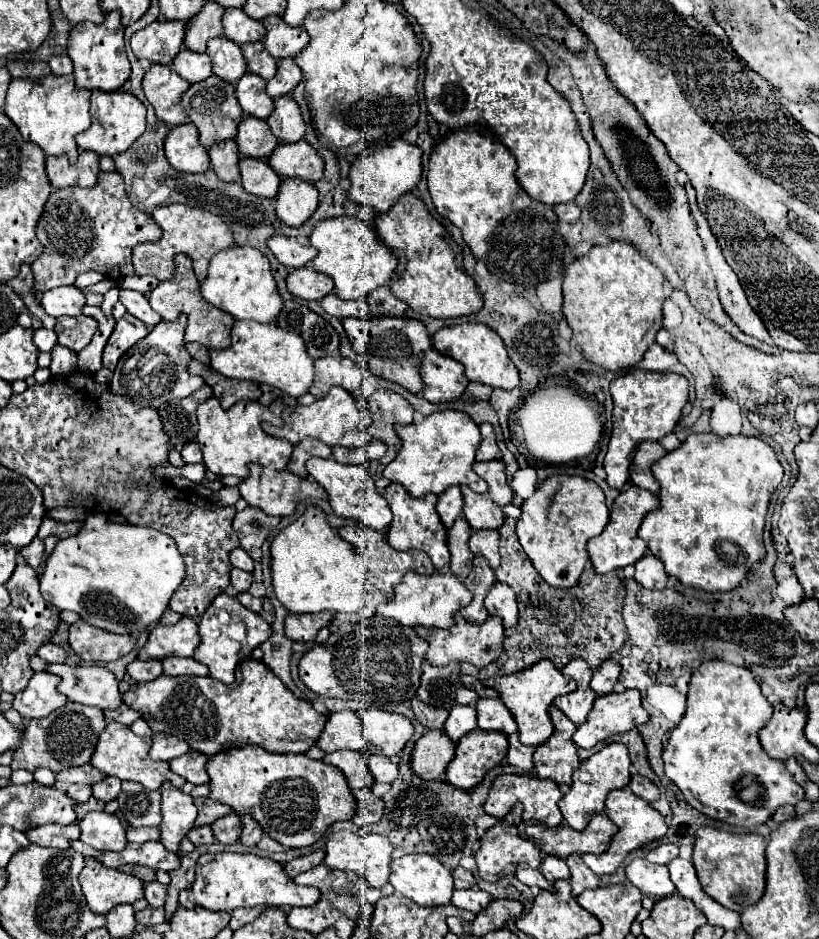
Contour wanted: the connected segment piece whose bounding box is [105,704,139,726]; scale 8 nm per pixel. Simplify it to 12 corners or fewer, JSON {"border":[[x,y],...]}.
{"border":[[125,704],[117,710],[105,710],[105,720],[131,726],[139,712],[131,712]]}

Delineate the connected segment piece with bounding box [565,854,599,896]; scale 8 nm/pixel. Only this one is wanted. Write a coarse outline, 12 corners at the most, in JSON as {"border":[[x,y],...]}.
{"border":[[571,854],[567,866],[571,870],[573,896],[587,888],[599,886],[579,854]]}

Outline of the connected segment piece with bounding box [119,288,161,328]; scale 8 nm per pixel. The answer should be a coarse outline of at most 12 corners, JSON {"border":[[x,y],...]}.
{"border":[[119,290],[119,302],[129,314],[153,328],[161,316],[145,294]]}

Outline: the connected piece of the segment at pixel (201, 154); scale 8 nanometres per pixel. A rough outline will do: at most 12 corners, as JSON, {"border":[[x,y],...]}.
{"border":[[193,124],[175,126],[165,156],[175,170],[199,174],[209,154]]}

